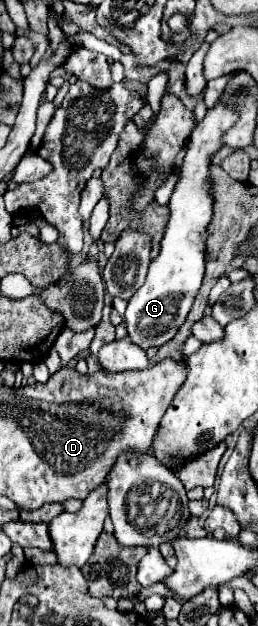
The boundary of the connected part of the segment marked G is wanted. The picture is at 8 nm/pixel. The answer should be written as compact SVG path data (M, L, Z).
M217 102L215 108L207 110L207 116L197 122L195 130L191 132L189 140L187 140L187 148L185 148L185 158L183 158L183 164L179 168L179 180L175 184L175 190L169 198L169 222L165 226L165 234L163 234L163 240L161 240L161 250L159 250L159 256L151 262L149 266L149 272L147 272L147 280L145 284L133 294L133 298L129 300L129 306L127 306L127 312L125 312L125 320L127 320L127 332L131 336L131 340L141 346L141 348L151 348L151 346L163 346L167 344L175 334L177 330L181 328L181 324L185 322L189 310L191 310L191 304L195 302L195 296L201 288L201 282L203 282L203 274L205 274L205 240L209 236L209 224L213 220L213 184L211 184L211 172L209 172L209 166L211 166L211 158L215 152L219 152L223 148L223 134L233 126L233 122L237 120L237 114L223 106L221 102Z

